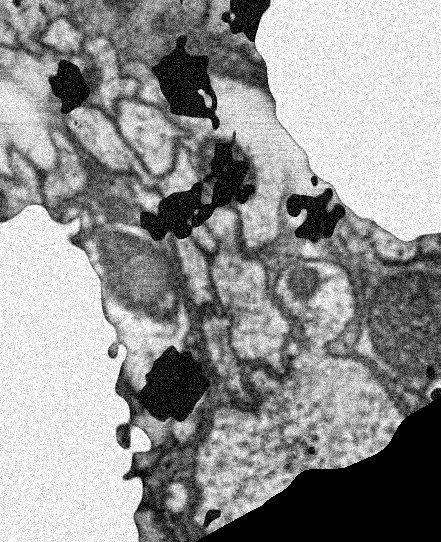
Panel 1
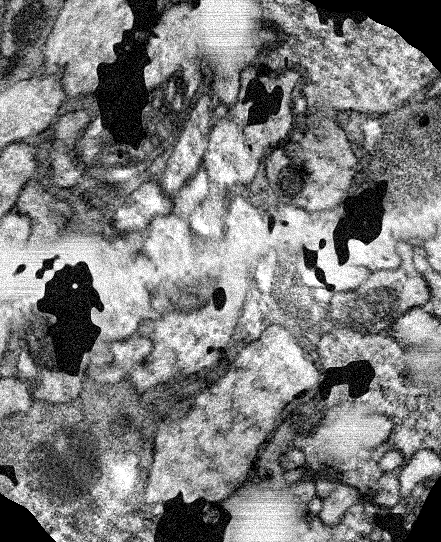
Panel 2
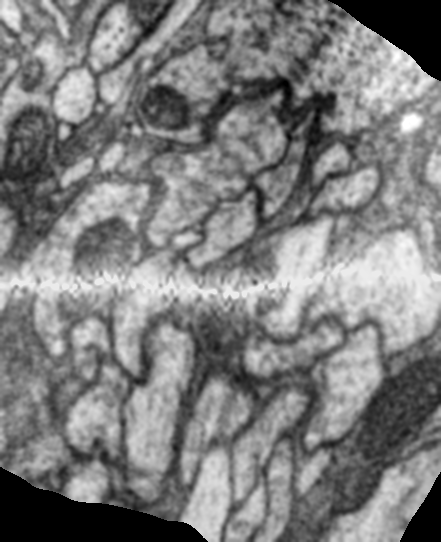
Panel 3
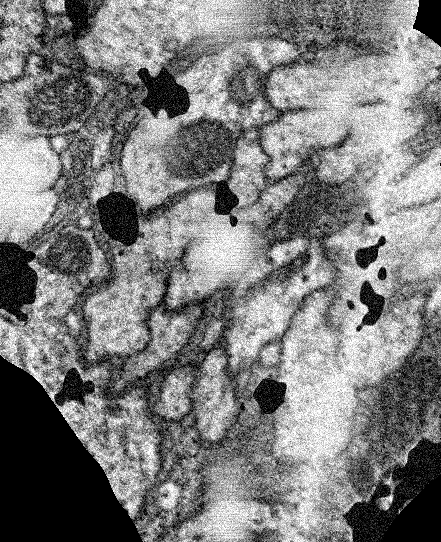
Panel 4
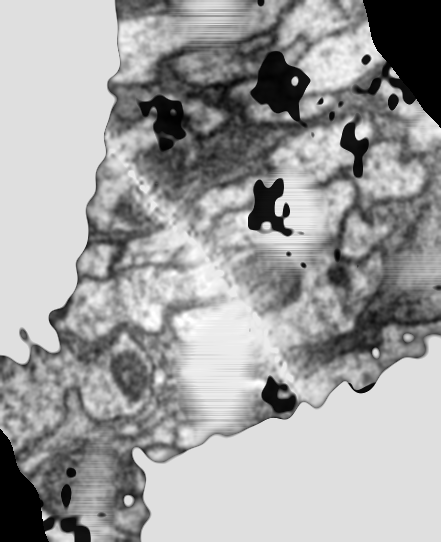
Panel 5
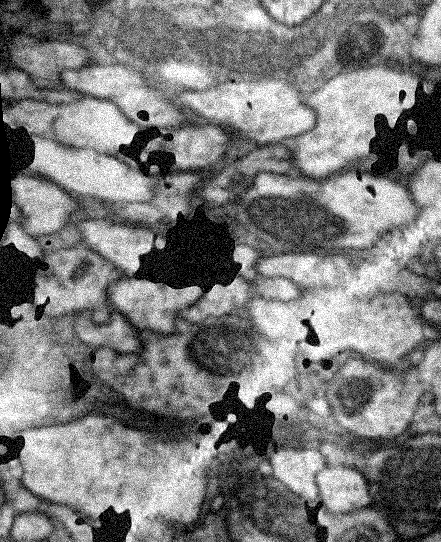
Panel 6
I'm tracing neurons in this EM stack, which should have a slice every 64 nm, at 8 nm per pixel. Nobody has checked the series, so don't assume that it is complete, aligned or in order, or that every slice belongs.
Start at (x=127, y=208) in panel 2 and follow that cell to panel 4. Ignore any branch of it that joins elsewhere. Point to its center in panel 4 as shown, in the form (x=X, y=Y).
(x=277, y=195)

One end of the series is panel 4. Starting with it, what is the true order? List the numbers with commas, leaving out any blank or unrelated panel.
4, 3, 5, 6, 1, 2

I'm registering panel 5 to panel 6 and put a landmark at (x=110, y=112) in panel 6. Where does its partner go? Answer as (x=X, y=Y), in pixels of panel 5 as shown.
(x=289, y=13)

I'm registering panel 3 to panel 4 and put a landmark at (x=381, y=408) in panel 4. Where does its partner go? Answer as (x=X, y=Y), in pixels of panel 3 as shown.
(x=399, y=383)

